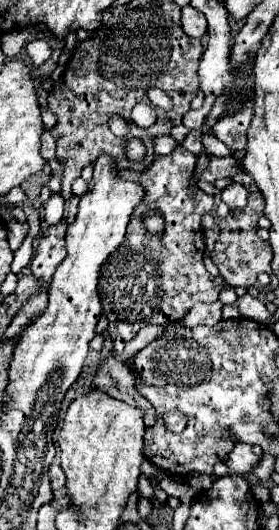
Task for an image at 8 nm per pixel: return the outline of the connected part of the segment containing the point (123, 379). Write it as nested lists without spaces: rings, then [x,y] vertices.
[[[107,331],[103,333],[105,337],[105,345],[101,349],[101,355],[103,355],[103,363],[99,365],[97,369],[97,375],[91,383],[91,389],[99,389],[103,391],[105,395],[113,397],[113,399],[119,399],[123,401],[123,395],[125,395],[125,403],[131,405],[131,407],[137,407],[143,411],[143,423],[145,425],[153,425],[153,419],[155,419],[155,409],[151,407],[151,403],[147,399],[143,399],[135,385],[133,385],[133,377],[129,373],[129,369],[125,367],[125,363],[117,361],[111,357],[111,341],[109,341],[109,335]]]

